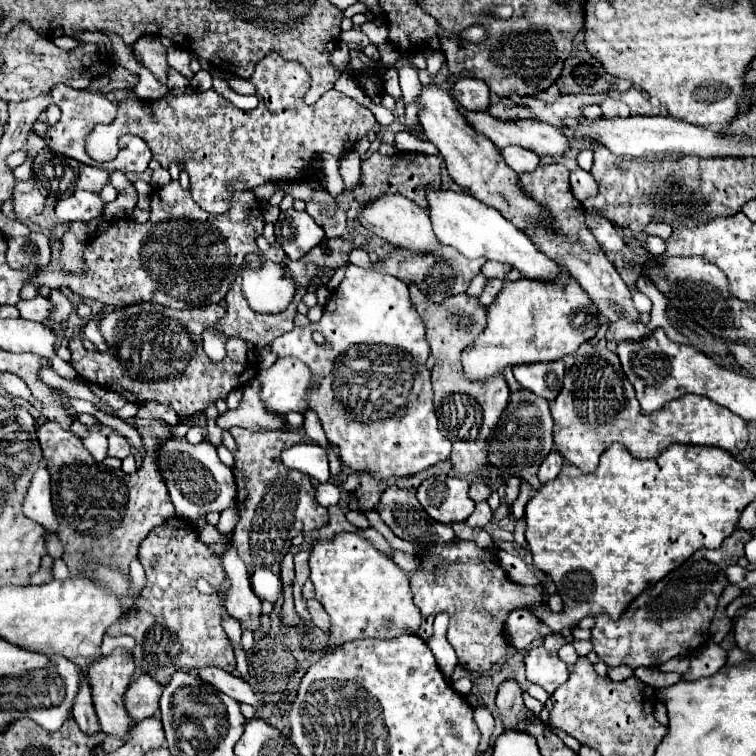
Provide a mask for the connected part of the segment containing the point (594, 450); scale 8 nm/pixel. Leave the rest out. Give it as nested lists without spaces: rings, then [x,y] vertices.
[[[598,348],[598,350],[592,350],[590,354],[576,354],[574,356],[574,364],[572,364],[570,370],[566,370],[564,386],[562,386],[558,398],[554,400],[554,404],[550,406],[550,412],[552,412],[552,418],[554,418],[554,444],[556,444],[556,450],[570,464],[580,466],[582,472],[594,472],[594,468],[598,466],[600,454],[614,442],[626,444],[626,448],[630,448],[630,452],[638,458],[658,456],[666,446],[670,446],[670,442],[672,444],[684,442],[684,444],[698,444],[698,446],[716,446],[716,448],[722,448],[722,450],[730,452],[732,456],[742,454],[744,448],[748,446],[746,422],[740,416],[736,416],[734,412],[730,412],[728,408],[724,408],[720,404],[714,404],[706,396],[686,394],[686,396],[680,396],[676,400],[670,400],[668,404],[664,404],[652,416],[642,414],[640,404],[638,404],[636,394],[634,394],[634,388],[628,382],[628,378],[624,376],[616,352],[610,352],[606,348]]]

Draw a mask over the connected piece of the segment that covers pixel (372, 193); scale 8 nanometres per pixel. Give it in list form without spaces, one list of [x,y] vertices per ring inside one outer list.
[[[374,152],[370,158],[362,160],[362,174],[360,182],[354,188],[354,200],[358,204],[370,204],[372,200],[378,200],[380,196],[386,194],[402,194],[410,200],[414,200],[420,208],[428,210],[428,200],[426,200],[426,188],[440,188],[440,156],[428,156],[428,154],[418,154],[418,152],[396,152],[392,156],[384,156],[380,152]]]

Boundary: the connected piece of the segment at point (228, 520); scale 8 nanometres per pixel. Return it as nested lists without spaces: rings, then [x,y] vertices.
[[[232,506],[232,508],[228,508],[228,510],[224,510],[222,514],[220,514],[220,532],[224,534],[224,536],[232,536],[230,532],[234,530],[234,526],[236,526],[236,522],[238,522],[238,508],[236,506]]]

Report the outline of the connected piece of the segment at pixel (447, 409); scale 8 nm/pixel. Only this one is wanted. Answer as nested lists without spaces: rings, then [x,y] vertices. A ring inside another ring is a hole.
[[[410,286],[410,300],[416,312],[422,316],[426,326],[426,340],[430,344],[432,356],[436,358],[436,366],[432,368],[432,386],[434,386],[434,408],[440,424],[440,432],[452,442],[452,472],[456,474],[484,474],[488,480],[498,480],[500,470],[488,464],[488,444],[490,434],[496,430],[498,420],[508,406],[510,390],[504,382],[504,376],[494,376],[484,384],[466,382],[460,372],[460,352],[472,344],[474,336],[484,330],[484,306],[478,304],[476,298],[466,294],[456,294],[440,304],[430,302],[416,286]]]

